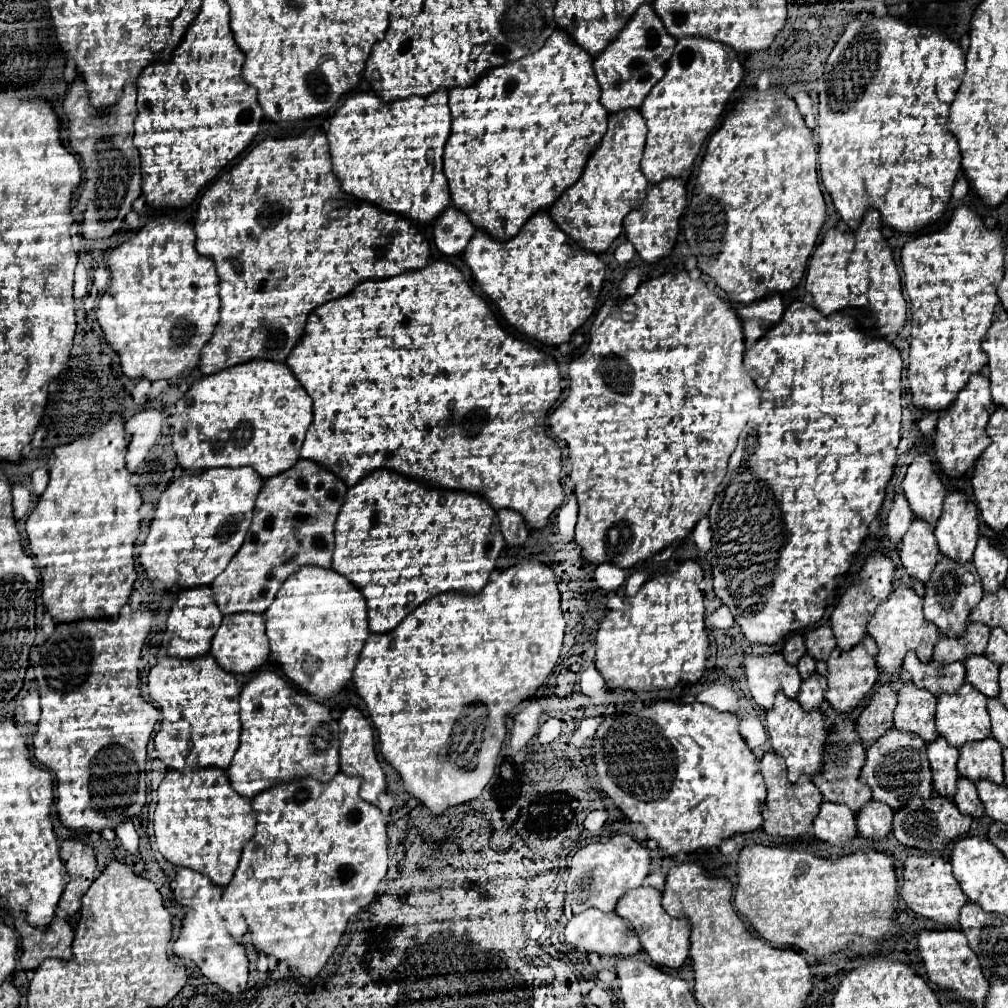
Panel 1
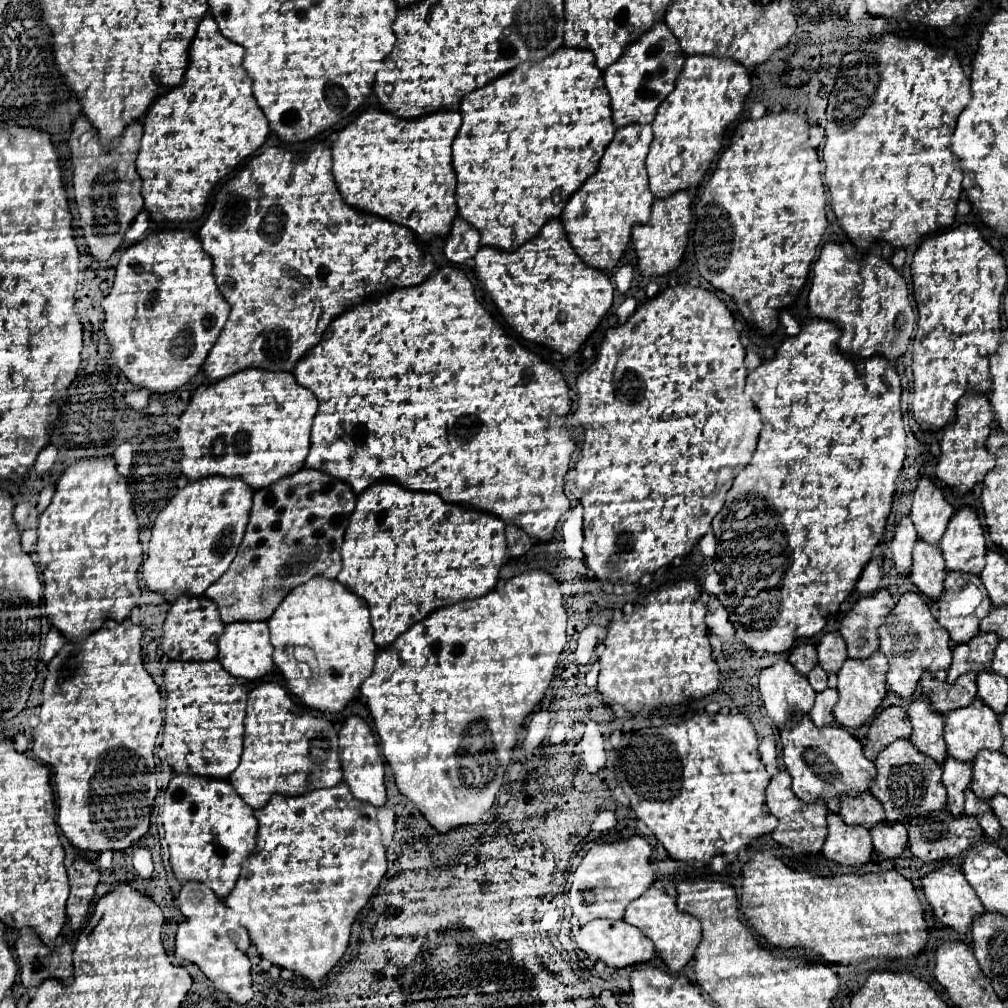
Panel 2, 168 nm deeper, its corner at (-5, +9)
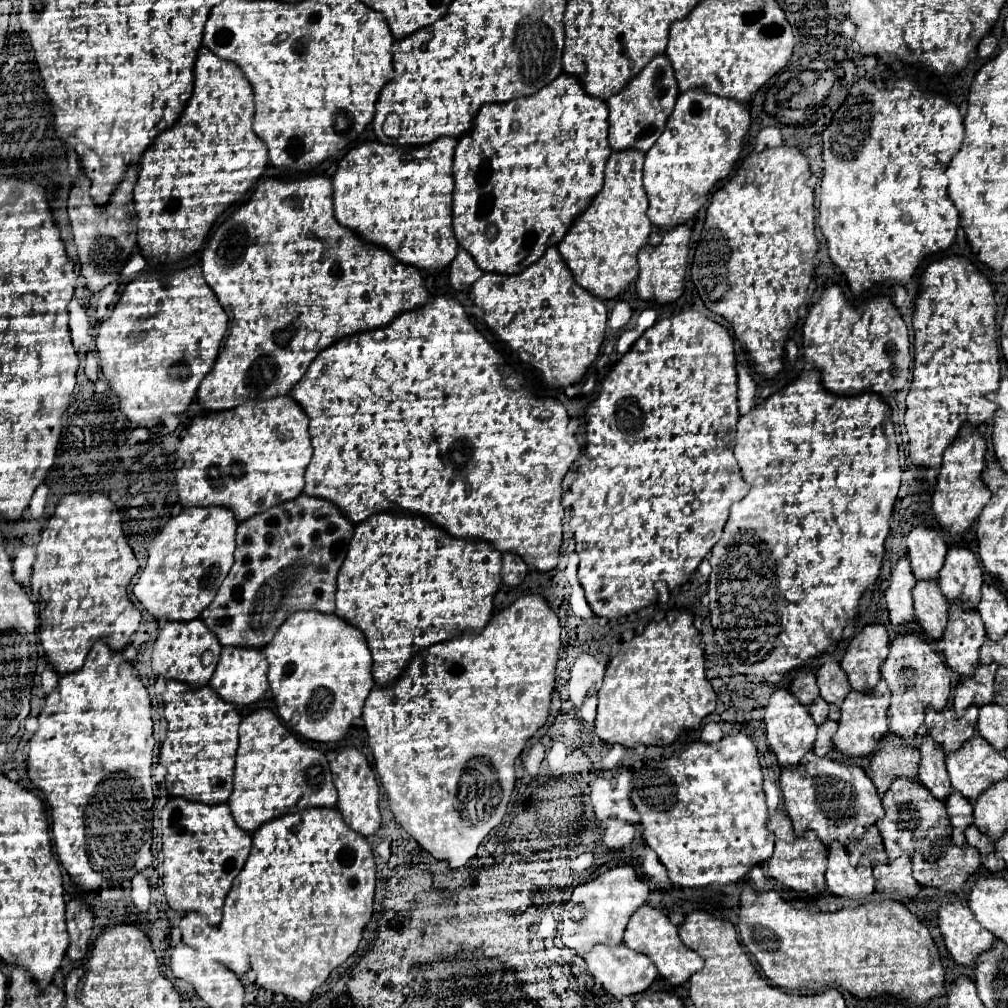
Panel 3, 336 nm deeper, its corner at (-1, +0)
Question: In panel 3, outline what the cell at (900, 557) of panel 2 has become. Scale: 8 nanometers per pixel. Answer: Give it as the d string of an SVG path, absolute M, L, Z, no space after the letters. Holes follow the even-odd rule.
M902 557L892 569L890 587L886 591L886 607L892 627L900 625L900 629L904 629L914 621L914 601L912 601L914 585L916 579L910 571L910 561L908 557Z

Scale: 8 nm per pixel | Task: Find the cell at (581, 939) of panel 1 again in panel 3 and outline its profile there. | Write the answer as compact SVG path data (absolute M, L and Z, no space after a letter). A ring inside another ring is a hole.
M620 943L618 947L594 947L586 957L584 957L586 965L588 965L588 973L614 997L614 999L624 999L628 995L636 995L636 993L644 993L652 981L656 979L656 967L654 963L636 951L630 951L624 943Z

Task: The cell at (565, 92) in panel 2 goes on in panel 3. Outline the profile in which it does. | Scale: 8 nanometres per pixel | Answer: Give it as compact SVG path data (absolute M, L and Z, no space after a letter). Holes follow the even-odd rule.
M566 73L560 75L554 83L550 83L550 87L544 87L542 91L538 91L538 95L532 95L530 99L514 99L508 103L496 103L490 107L482 107L482 111L478 113L478 119L474 121L474 135L466 135L466 139L460 139L456 147L456 155L454 155L456 185L454 185L454 223L452 227L454 227L454 235L460 247L472 255L474 263L482 271L500 273L500 275L522 273L526 267L536 263L546 253L548 247L556 247L562 241L562 237L568 233L576 217L582 215L592 203L592 199L600 193L604 185L604 167L606 167L610 153L612 151L608 145L608 105L602 99L586 95L582 85L572 75L566 75ZM488 229L496 231L494 237L488 237Z

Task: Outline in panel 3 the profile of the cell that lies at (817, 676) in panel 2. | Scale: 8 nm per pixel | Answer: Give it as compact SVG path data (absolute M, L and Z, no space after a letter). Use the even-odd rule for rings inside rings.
M818 699L818 703L810 705L808 709L810 709L812 719L814 719L818 725L822 725L822 721L828 719L828 703L822 703L822 699Z

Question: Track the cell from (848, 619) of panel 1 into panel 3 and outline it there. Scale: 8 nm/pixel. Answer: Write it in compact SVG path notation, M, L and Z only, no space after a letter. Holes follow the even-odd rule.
M868 625L850 641L840 665L854 691L870 691L876 687L880 681L880 665L888 655L888 645L890 639L884 625Z

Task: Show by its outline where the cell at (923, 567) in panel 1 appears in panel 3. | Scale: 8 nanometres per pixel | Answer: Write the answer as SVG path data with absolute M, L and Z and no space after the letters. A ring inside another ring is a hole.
M918 581L914 591L916 619L930 641L940 641L948 621L948 603L936 581Z

